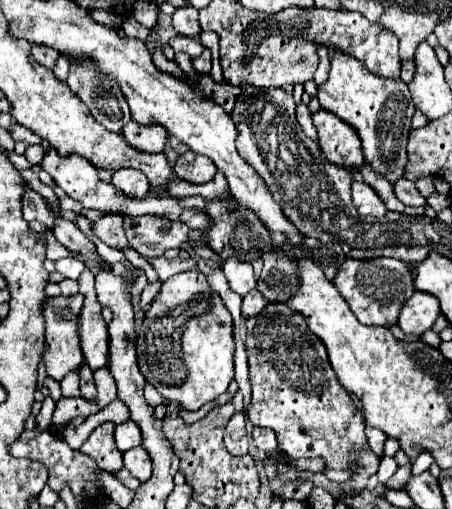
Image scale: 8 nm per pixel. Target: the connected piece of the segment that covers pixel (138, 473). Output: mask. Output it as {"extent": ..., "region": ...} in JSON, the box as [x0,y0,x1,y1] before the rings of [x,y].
{"extent":[124,446,152,484],"region":[[[142,446],[126,450],[124,452],[124,468],[130,470],[130,474],[144,484],[150,478],[150,474],[152,474],[150,454],[146,450],[142,450]]]}

